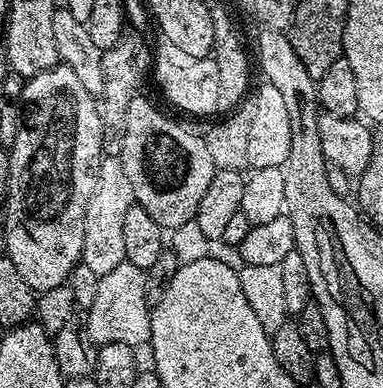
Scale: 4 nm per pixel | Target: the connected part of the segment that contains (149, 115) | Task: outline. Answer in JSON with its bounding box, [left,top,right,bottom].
[120,93,215,229]

